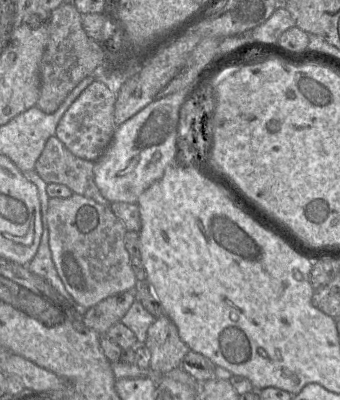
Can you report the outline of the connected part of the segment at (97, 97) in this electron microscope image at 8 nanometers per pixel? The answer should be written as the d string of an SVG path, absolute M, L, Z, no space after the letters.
M94 80L64 113L55 135L73 155L95 162L111 142L118 127L114 122L115 100L115 93L105 83Z

